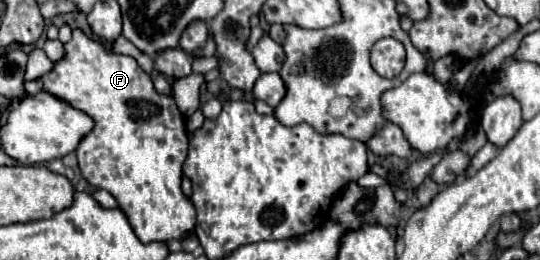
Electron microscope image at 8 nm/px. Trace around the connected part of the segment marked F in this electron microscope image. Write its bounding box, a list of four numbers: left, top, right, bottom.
[41,29,195,243]

